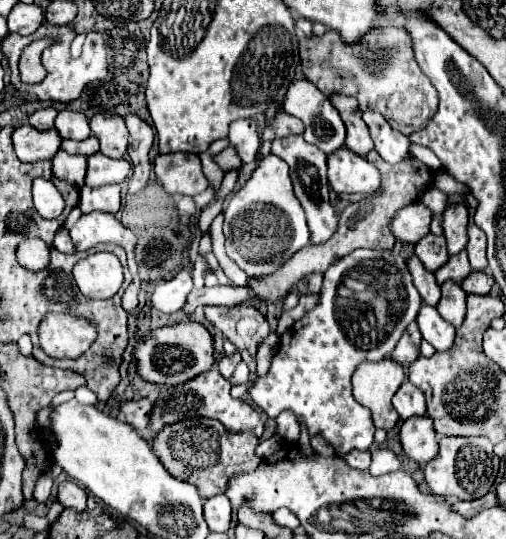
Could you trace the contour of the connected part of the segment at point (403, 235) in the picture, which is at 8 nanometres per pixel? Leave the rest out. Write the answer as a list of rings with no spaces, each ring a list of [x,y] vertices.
[[[413,202],[395,214],[391,222],[391,232],[397,240],[415,244],[429,232],[429,224],[431,210],[423,202]]]

